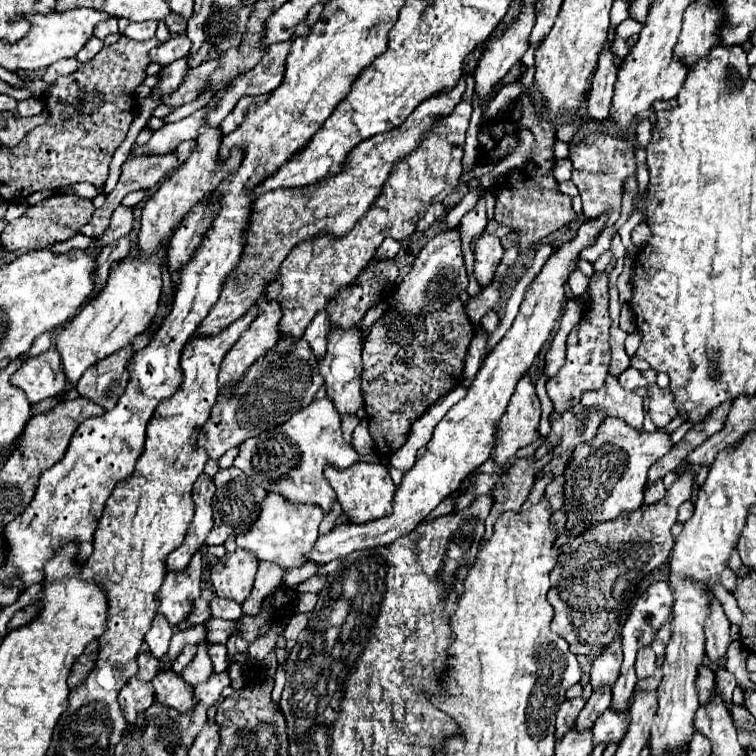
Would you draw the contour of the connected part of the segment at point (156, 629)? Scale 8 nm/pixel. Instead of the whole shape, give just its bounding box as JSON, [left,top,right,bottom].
[145,615,173,659]

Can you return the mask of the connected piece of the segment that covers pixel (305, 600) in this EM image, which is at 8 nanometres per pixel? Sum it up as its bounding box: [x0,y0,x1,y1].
[297,593,317,613]

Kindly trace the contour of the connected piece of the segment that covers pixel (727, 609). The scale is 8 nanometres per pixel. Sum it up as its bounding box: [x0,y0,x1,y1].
[709,580,743,626]

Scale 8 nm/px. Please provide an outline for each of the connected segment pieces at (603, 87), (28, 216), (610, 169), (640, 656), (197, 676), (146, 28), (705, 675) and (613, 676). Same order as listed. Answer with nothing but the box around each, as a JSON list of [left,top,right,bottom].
[[585,29,617,119],[1,193,95,251],[569,133,635,227],[635,647,655,679],[181,645,213,685],[123,21,157,41],[697,667,713,701],[591,637,623,689]]

